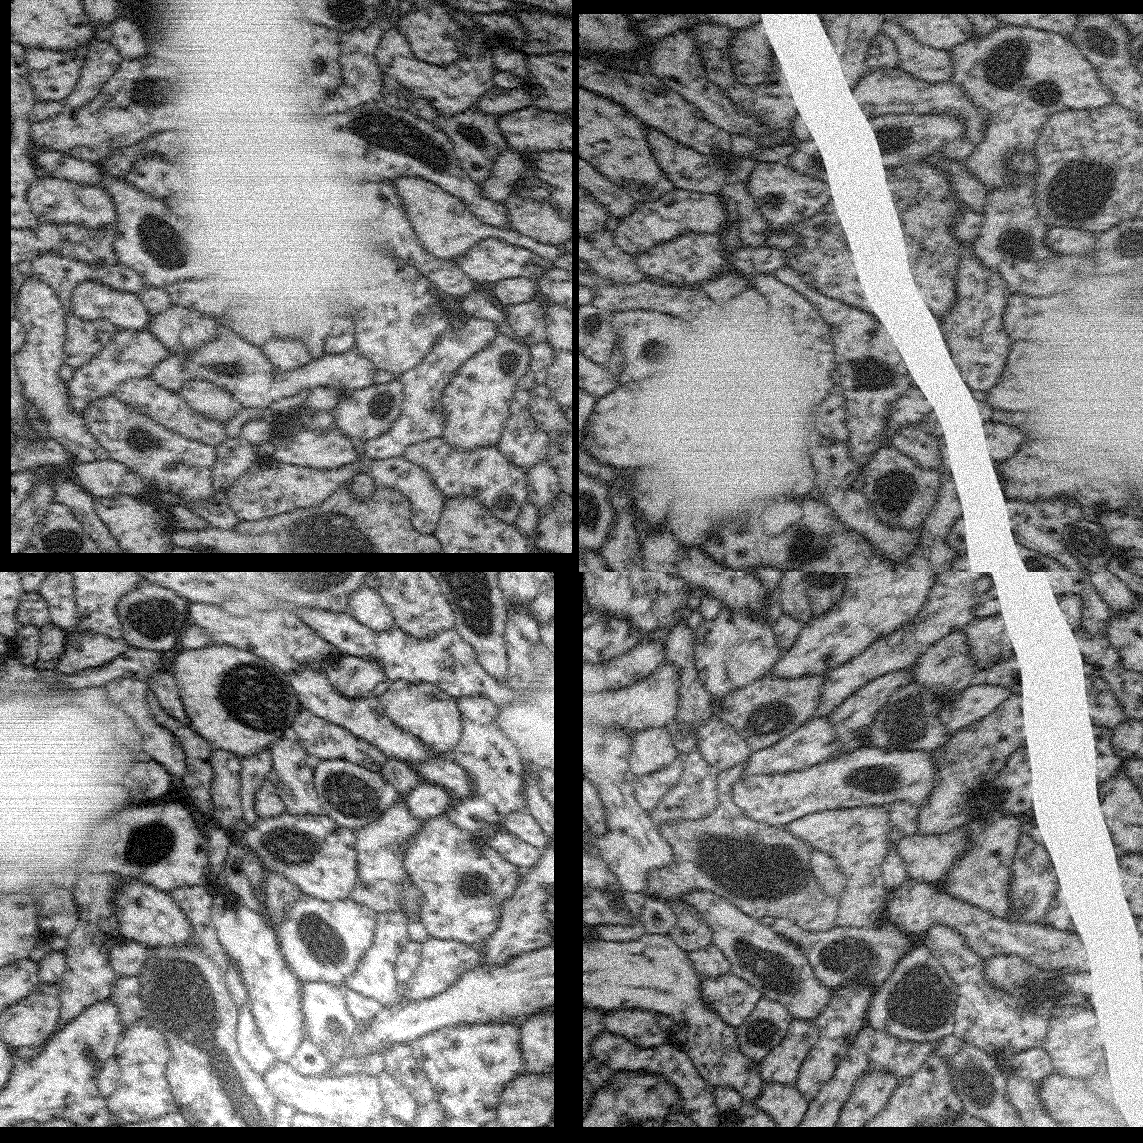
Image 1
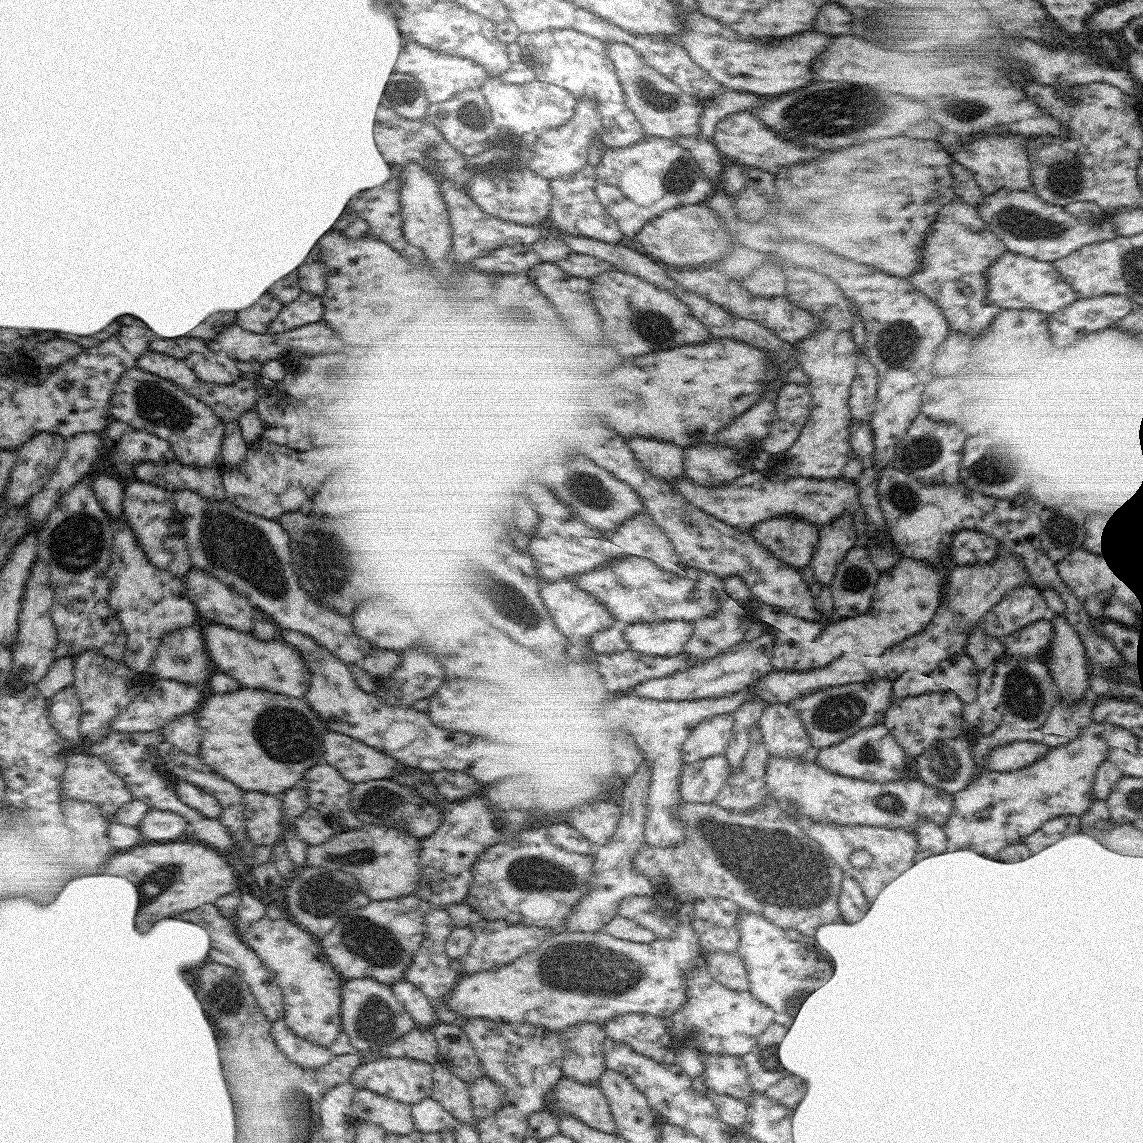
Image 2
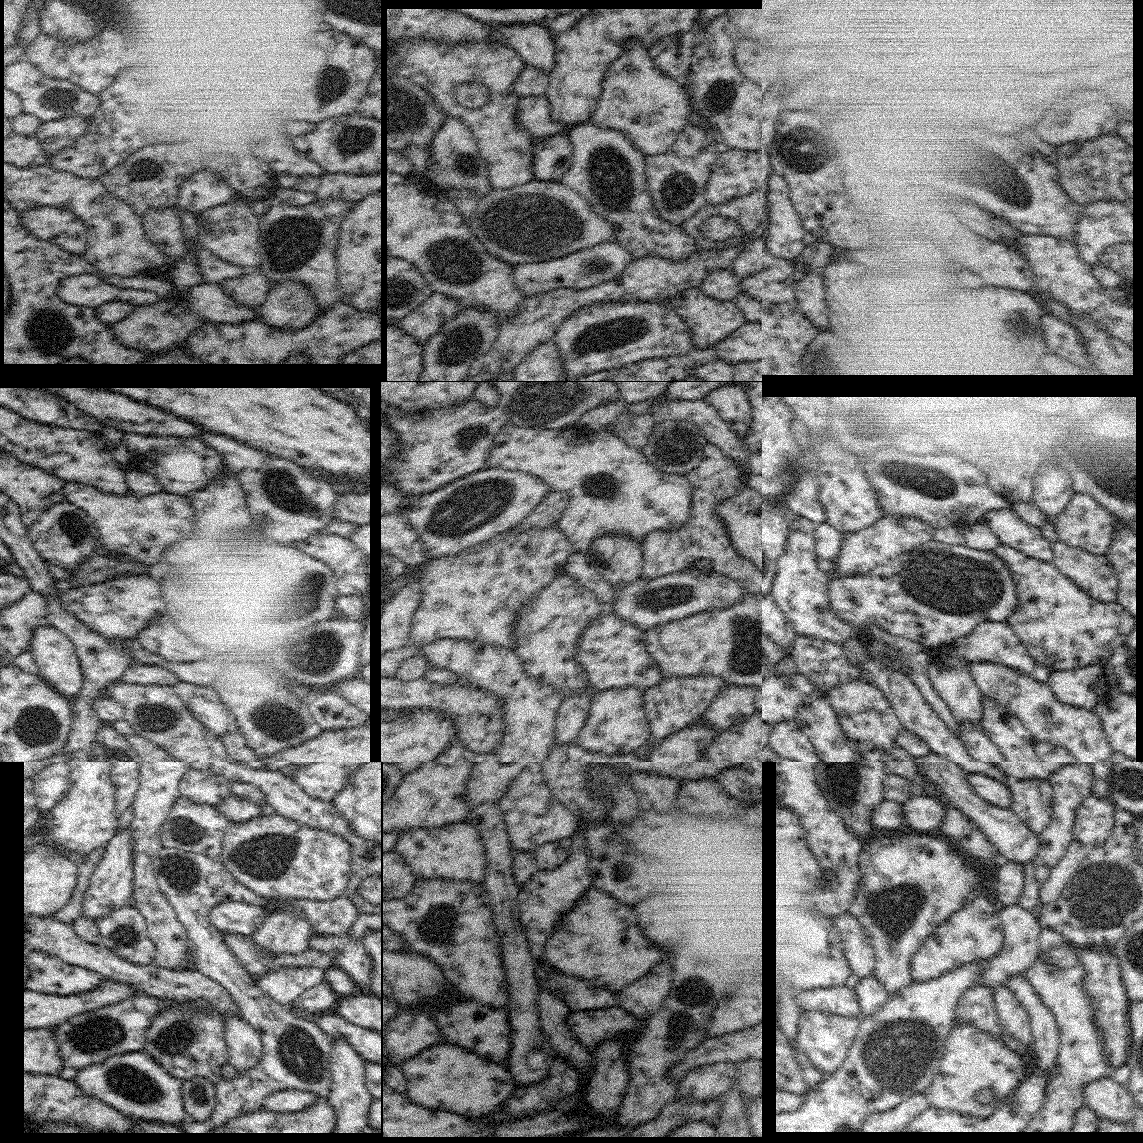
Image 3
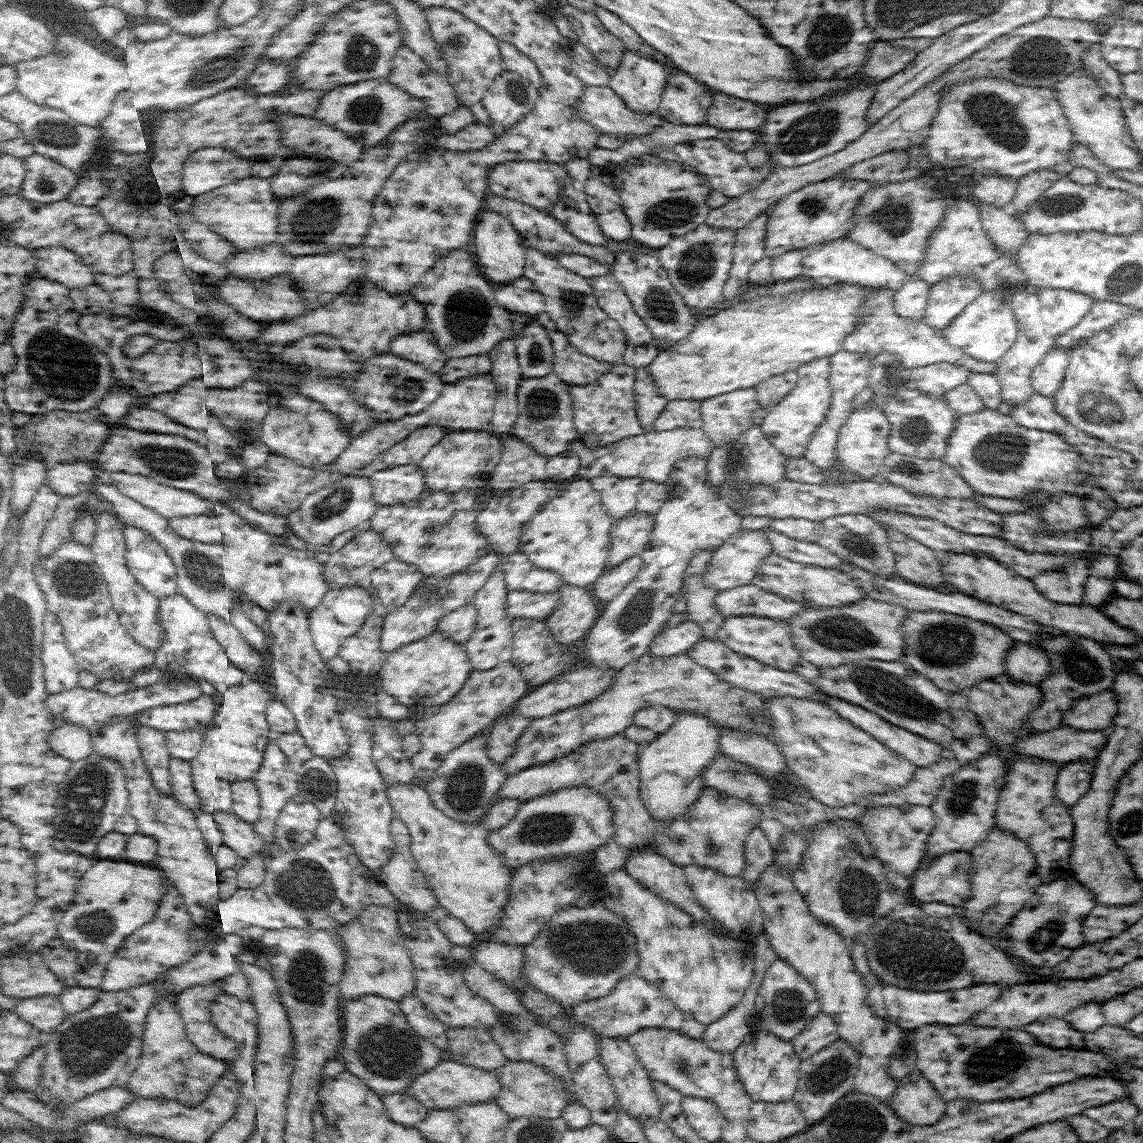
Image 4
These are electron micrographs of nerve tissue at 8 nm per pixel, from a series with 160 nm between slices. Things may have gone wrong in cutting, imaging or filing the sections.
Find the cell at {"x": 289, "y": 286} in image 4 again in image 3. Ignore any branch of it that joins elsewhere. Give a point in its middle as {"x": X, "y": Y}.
{"x": 209, "y": 300}

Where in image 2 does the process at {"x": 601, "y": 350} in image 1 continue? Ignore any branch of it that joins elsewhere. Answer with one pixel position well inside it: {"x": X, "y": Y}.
{"x": 570, "y": 297}

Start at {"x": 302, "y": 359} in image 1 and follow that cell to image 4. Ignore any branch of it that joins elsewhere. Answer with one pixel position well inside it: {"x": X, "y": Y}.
{"x": 322, "y": 278}

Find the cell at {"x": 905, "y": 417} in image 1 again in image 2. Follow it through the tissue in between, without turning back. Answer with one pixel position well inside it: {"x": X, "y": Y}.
{"x": 955, "y": 352}

